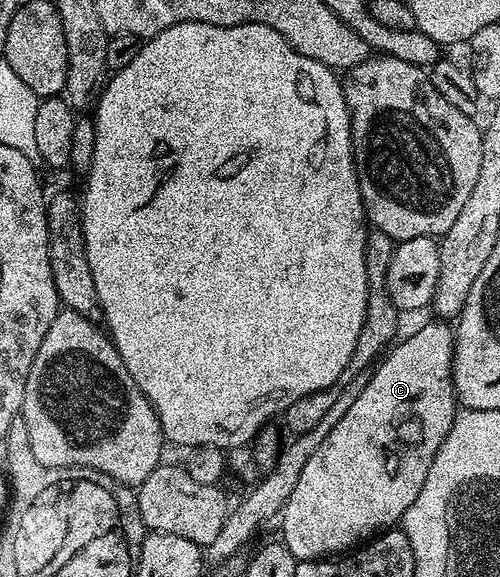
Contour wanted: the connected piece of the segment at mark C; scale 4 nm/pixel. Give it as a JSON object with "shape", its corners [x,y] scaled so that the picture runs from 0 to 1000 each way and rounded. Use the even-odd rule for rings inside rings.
{"shape":[[[864,556],[810,588],[804,584],[752,629],[750,646],[720,681],[718,693],[662,744],[646,769],[608,806],[588,851],[558,893],[560,931],[598,971],[650,971],[660,964],[688,962],[756,922],[800,906],[814,880],[830,873],[846,832],[854,832],[862,797],[870,797],[870,783],[878,783],[906,726],[918,716],[914,683],[906,678],[910,572],[896,556]]]}

